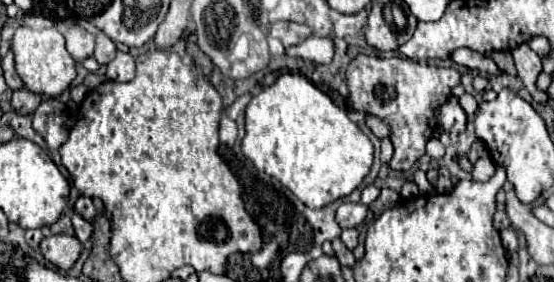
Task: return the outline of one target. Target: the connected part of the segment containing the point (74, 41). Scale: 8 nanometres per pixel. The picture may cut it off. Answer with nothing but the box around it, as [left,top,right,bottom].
[66,28,94,62]

